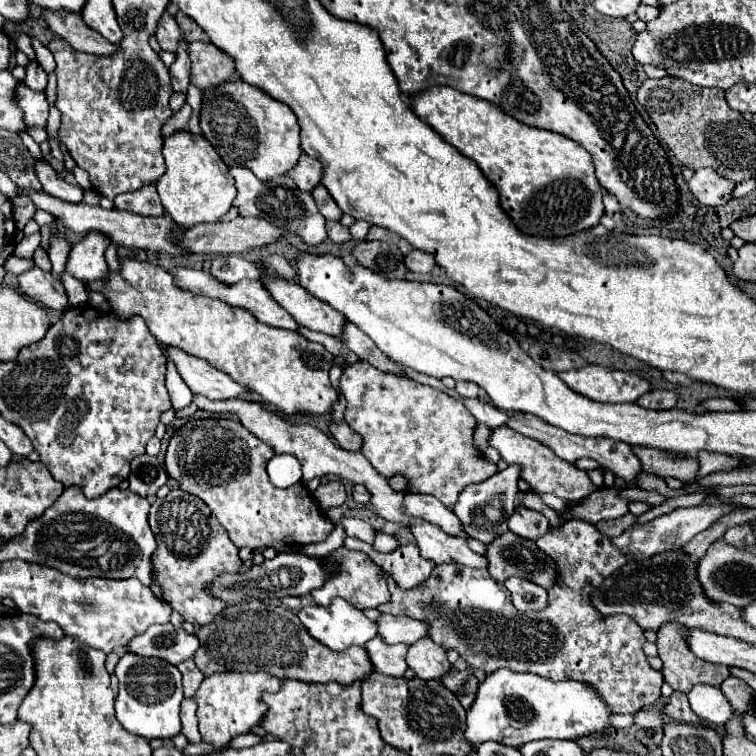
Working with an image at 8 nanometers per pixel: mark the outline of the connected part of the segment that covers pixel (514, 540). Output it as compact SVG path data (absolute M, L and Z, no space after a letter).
M508 531L506 535L502 535L494 543L490 543L486 557L488 557L488 571L498 583L504 583L508 577L522 577L522 579L528 579L532 583L538 583L544 589L550 589L560 579L560 569L554 563L554 559L550 555L546 555L536 545L536 541L524 539L512 531Z

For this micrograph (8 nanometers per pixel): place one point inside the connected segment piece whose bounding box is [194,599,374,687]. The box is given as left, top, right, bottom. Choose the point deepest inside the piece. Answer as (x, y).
(256, 635)

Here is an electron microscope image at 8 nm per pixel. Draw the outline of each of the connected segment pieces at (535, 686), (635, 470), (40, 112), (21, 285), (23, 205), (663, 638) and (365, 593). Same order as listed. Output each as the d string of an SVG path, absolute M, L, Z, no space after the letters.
M498 669L488 673L480 683L474 705L466 713L466 739L472 745L484 741L498 741L520 747L534 739L580 739L586 735L604 735L614 727L610 725L608 703L588 683L562 679L552 681L536 673L516 673Z
M510 415L510 421L508 421L506 425L512 427L514 431L520 431L520 433L526 435L526 437L538 439L542 445L550 447L550 449L552 449L560 459L564 459L564 461L574 463L576 459L583 457L594 459L602 469L612 471L616 477L622 477L622 479L624 479L626 483L630 483L630 485L636 485L636 483L638 483L638 477L640 477L640 473L642 473L642 465L640 465L638 457L634 455L632 447L626 445L626 443L614 443L614 439L604 437L593 438L574 435L574 433L562 431L562 429L550 425L550 423L542 423L542 419L538 419L538 417L526 421L526 419L522 419L522 415Z
M18 83L14 91L14 101L24 113L24 125L26 129L30 127L46 127L48 119L48 101L42 91L34 91L26 87L26 83Z
M38 267L18 275L18 291L38 303L44 303L50 309L64 311L68 307L68 297L62 283Z
M22 193L20 199L14 199L14 221L16 221L16 227L22 229L32 217L34 217L34 203L30 203L30 199L26 197L26 193Z
M666 623L662 631L658 631L658 649L660 659L664 663L662 675L664 681L670 683L674 691L688 693L696 683L710 683L714 687L720 687L722 679L730 675L730 671L724 665L714 665L698 659L686 643L682 643L682 631L686 627L678 627L676 623Z
M340 547L332 551L328 557L324 557L324 563L332 565L332 567L324 567L326 571L332 571L332 573L326 573L324 585L312 591L312 597L318 605L328 605L332 597L342 597L342 599L348 599L348 603L352 603L358 609L376 609L390 601L392 593L388 589L384 569L378 567L366 553L348 551L346 547Z

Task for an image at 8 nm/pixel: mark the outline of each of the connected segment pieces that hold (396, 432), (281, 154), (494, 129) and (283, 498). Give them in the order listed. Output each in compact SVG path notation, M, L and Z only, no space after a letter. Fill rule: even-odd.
M358 361L358 363L348 365L340 377L340 389L342 389L344 399L348 401L346 411L344 411L346 423L364 437L362 455L370 461L370 465L378 473L386 477L394 473L406 475L410 481L408 491L430 493L442 503L448 503L448 507L452 507L458 495L464 491L464 487L472 483L480 483L496 473L496 465L486 461L482 453L478 453L472 445L472 433L476 427L476 419L464 407L462 401L434 387L416 383L414 379L406 375L394 375L388 371L380 371L368 361Z
M242 79L226 81L204 91L200 129L228 167L248 167L262 181L284 175L290 167L294 167L302 153L300 125L290 107Z
M432 87L430 91L422 91L422 95L412 97L412 109L462 155L476 161L486 179L498 189L502 207L510 211L508 215L520 231L540 237L562 237L594 227L604 215L602 187L596 179L590 153L566 135L520 123L490 101L470 97L460 91L456 93L450 87Z
M190 419L172 435L164 467L168 475L178 481L180 489L208 503L238 547L262 549L278 541L290 545L324 541L334 529L332 521L324 517L304 483L296 483L288 489L274 487L266 473L268 461L270 447L250 435L242 423L232 419ZM214 467L216 479L208 479L204 471L208 469L208 473L212 473Z

